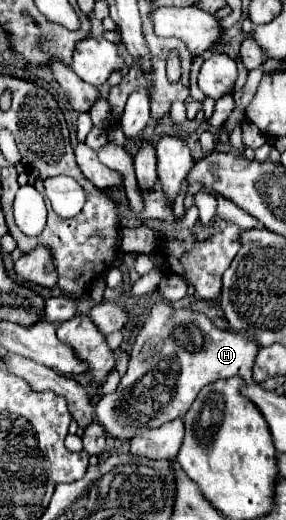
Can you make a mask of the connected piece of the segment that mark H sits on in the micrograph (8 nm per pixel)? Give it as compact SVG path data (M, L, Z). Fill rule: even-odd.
M156 302L136 336L126 376L120 380L114 394L100 398L96 416L118 440L130 440L142 428L160 428L162 424L184 416L198 392L216 380L240 376L246 384L254 382L252 366L258 348L258 342L240 332L214 326L214 322L200 312L174 310L164 302ZM148 374L152 374L150 380L142 382L148 384L148 390L130 390Z

